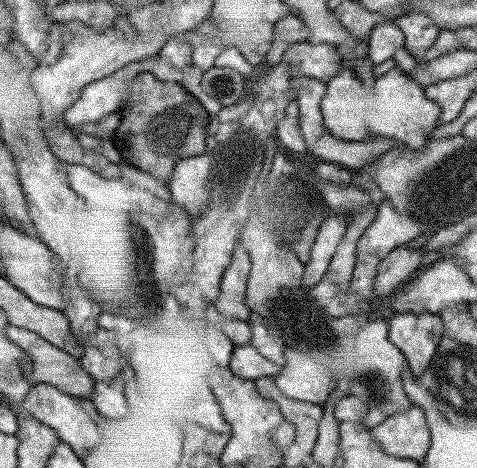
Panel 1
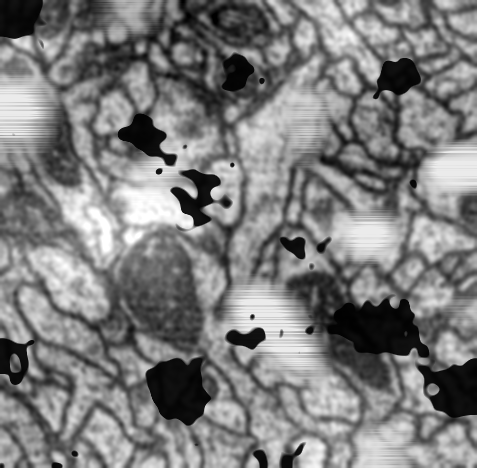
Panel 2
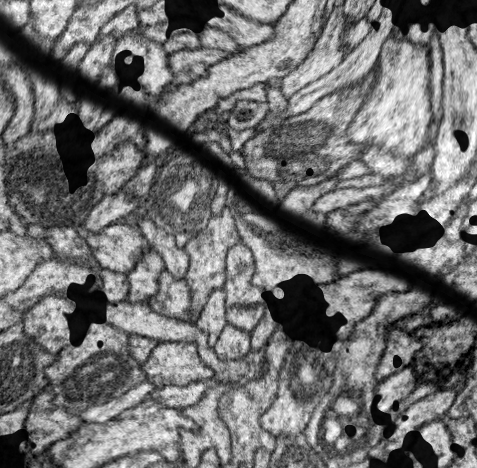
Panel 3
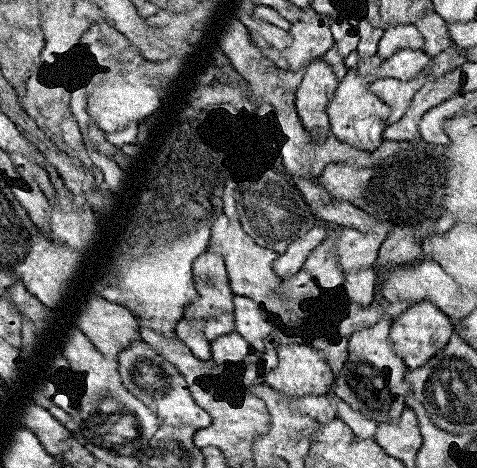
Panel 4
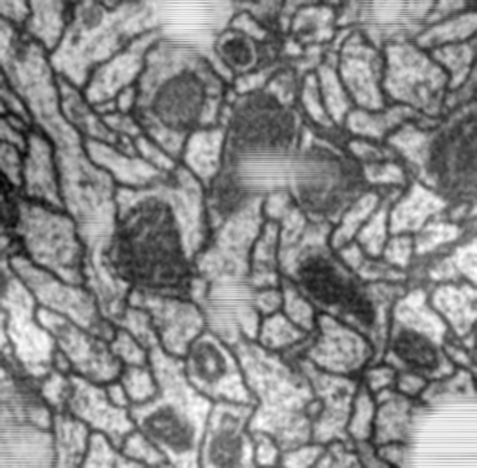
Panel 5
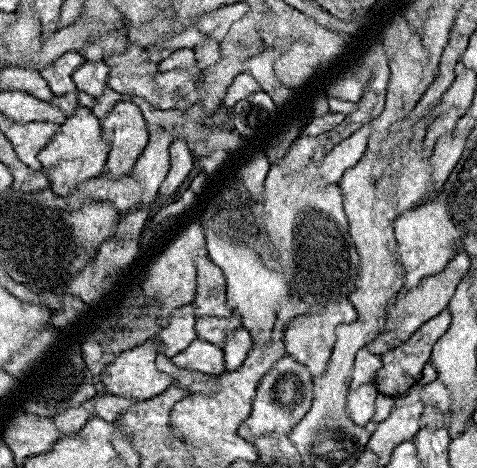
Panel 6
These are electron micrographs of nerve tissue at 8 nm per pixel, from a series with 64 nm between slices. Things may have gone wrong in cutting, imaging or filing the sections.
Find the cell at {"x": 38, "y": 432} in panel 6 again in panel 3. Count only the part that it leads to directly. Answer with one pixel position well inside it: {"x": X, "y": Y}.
{"x": 44, "y": 424}

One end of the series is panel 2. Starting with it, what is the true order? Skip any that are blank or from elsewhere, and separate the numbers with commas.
2, 1, 5, 6, 4, 3

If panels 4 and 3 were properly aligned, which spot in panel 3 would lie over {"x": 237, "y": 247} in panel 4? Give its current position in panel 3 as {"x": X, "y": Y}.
{"x": 215, "y": 237}

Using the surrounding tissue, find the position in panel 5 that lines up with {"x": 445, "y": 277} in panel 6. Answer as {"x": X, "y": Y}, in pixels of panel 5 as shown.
{"x": 34, "y": 274}

